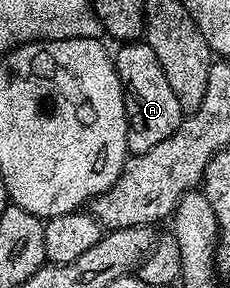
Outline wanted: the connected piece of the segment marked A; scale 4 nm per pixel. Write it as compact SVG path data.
M124 41L117 47L120 48L114 51L114 62L124 90L128 118L128 149L132 155L141 155L175 133L182 112L170 89L170 81L166 81L166 73L162 73L162 65L158 65L154 49L150 49L146 41Z

